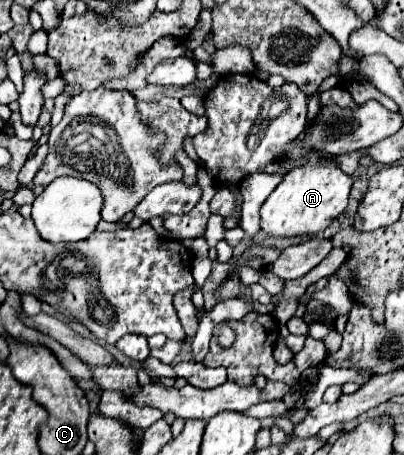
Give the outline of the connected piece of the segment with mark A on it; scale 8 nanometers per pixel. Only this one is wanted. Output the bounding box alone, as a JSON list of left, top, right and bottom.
[260,153,352,237]

